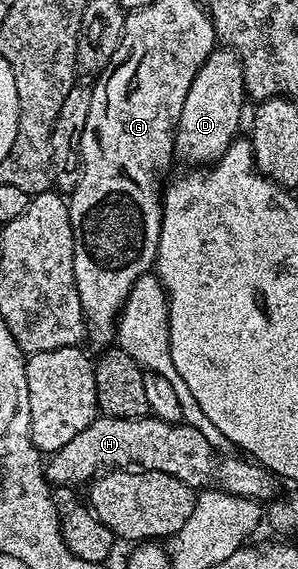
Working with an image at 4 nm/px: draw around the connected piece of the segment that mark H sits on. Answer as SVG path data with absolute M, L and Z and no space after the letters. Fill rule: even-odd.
M99 415L89 427L85 427L85 431L73 435L65 447L50 454L45 472L52 486L86 486L104 471L138 467L173 475L173 479L181 479L181 483L196 491L224 490L258 503L270 502L276 496L277 478L270 469L246 456L226 457L219 452L223 451L205 439L199 429L186 423L172 423L150 415L129 419Z

